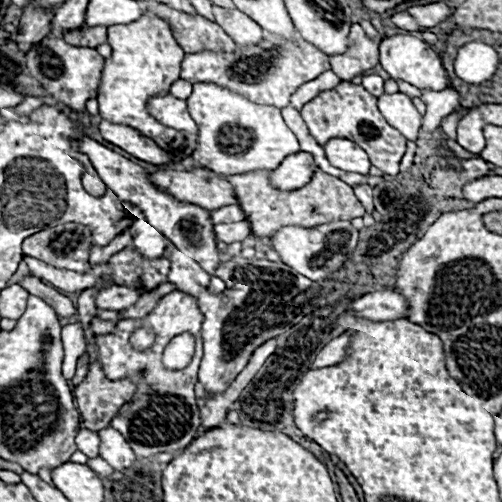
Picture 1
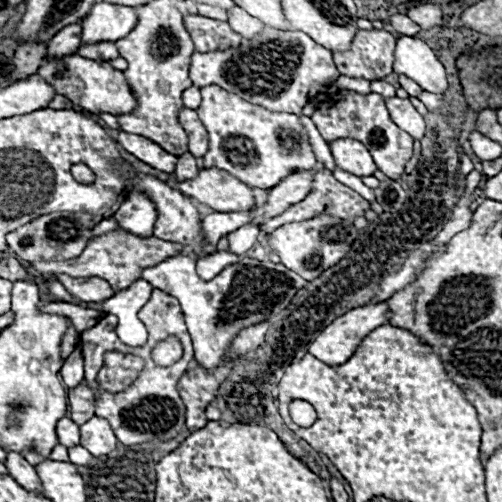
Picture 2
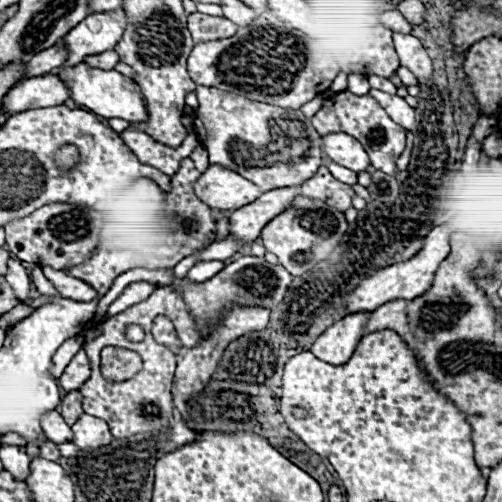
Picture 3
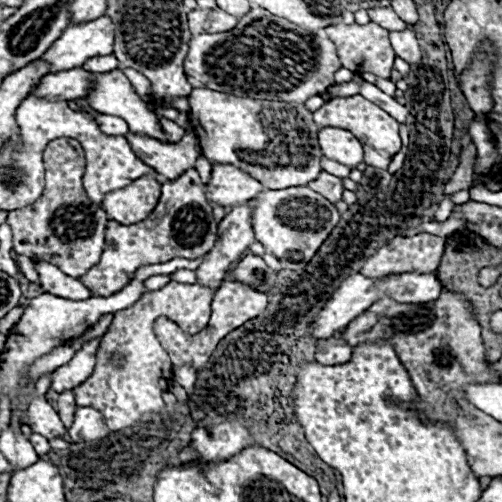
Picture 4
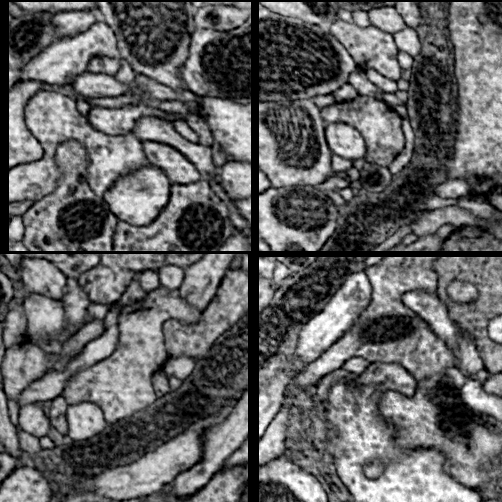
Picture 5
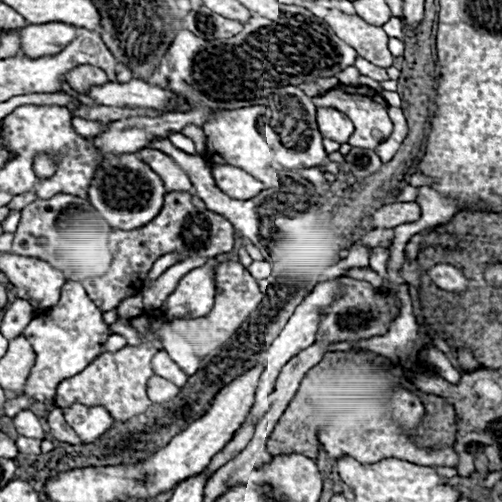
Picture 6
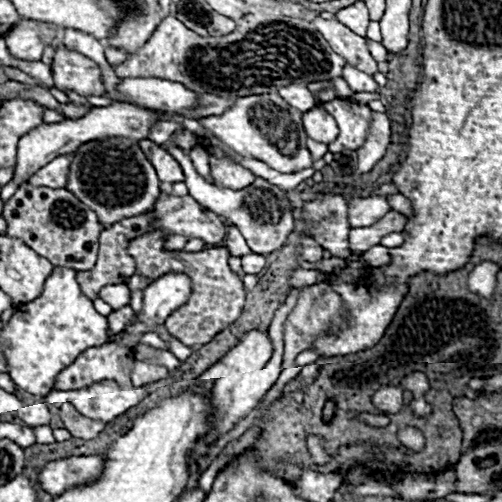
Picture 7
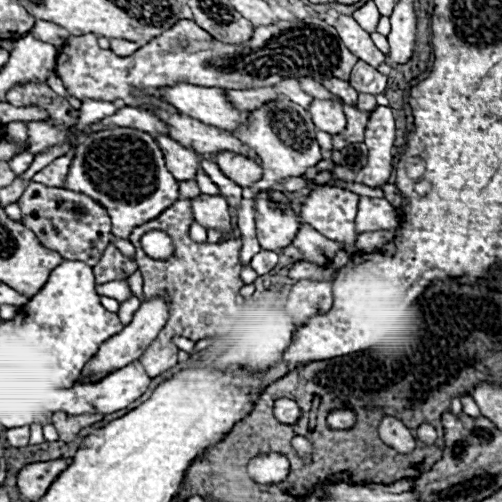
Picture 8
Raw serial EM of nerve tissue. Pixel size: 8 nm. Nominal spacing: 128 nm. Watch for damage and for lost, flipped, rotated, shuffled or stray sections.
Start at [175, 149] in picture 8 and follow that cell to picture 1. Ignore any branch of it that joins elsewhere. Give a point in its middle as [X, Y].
[136, 145]

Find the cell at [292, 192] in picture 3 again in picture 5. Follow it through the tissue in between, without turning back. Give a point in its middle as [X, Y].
[201, 280]

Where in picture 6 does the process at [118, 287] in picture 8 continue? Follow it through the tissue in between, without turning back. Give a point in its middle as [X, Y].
[131, 307]

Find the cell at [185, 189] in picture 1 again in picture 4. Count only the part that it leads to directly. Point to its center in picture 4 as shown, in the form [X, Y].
[229, 186]

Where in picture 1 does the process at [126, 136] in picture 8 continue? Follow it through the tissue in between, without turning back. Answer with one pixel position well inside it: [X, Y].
[149, 237]

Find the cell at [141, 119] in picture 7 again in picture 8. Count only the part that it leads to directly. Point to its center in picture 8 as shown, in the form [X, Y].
[43, 136]

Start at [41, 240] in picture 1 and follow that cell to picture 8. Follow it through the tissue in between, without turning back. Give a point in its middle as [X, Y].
[78, 227]

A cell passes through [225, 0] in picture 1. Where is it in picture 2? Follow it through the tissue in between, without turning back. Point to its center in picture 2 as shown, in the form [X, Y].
[214, 0]

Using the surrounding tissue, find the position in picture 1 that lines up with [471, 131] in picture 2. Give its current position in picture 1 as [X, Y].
[461, 125]

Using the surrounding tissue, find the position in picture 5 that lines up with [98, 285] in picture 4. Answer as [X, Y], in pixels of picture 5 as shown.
[94, 288]

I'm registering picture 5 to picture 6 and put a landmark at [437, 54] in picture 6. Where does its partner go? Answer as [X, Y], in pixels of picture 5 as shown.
[443, 65]

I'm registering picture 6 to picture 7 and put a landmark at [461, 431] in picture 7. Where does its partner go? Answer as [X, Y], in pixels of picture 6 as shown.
[451, 423]

